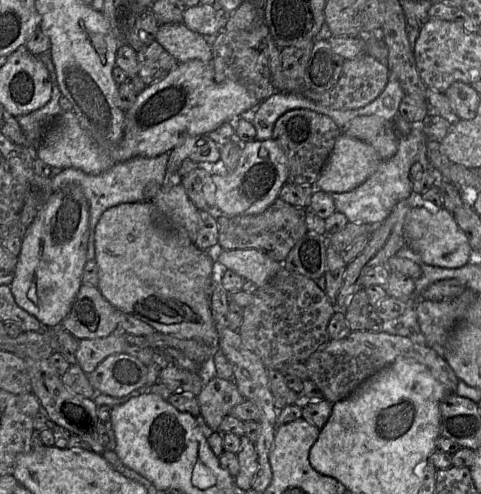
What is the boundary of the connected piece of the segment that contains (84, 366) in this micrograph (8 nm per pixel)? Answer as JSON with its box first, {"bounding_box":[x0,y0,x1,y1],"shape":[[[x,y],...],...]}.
{"bounding_box":[76,327,129,375],"shape":[[[118,327],[106,337],[79,340],[76,351],[76,364],[87,375],[91,374],[107,357],[125,352],[129,346],[126,341],[126,334]]]}

